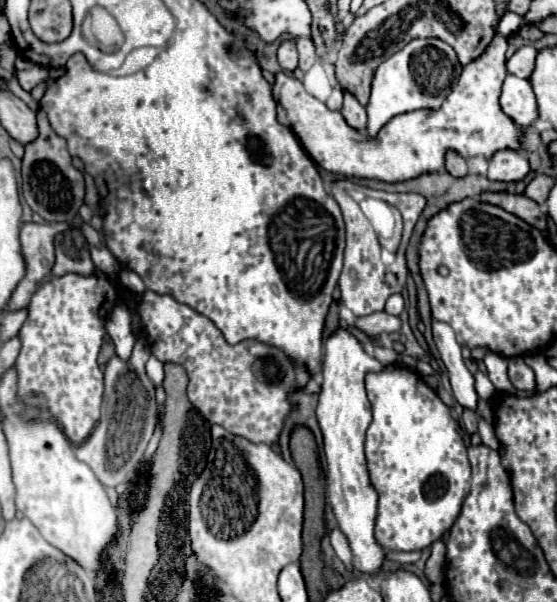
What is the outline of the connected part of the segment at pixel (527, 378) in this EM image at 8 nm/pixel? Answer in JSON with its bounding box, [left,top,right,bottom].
[509,357,535,391]

